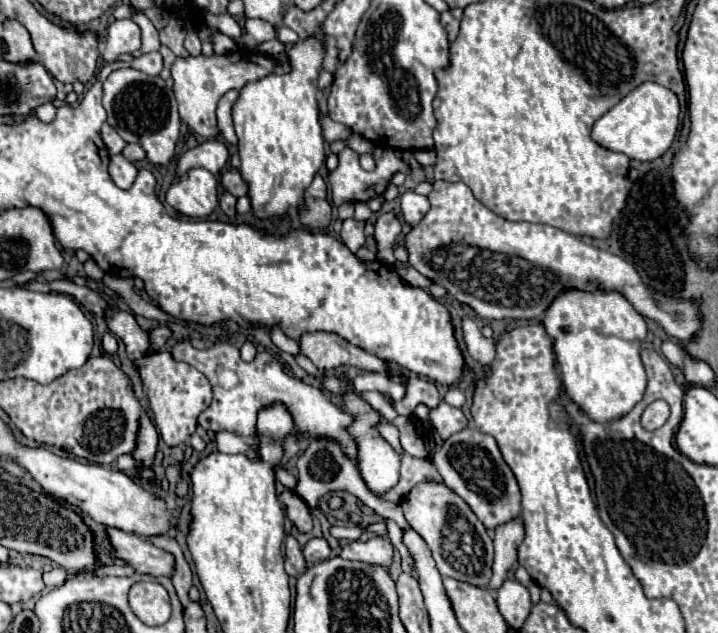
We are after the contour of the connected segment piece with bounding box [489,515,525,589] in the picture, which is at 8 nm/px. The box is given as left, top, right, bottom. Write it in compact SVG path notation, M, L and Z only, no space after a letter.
M521 515L495 529L495 539L493 539L495 541L495 563L493 563L493 577L489 583L493 589L497 589L503 583L507 571L515 565L517 547L521 545L523 537L525 537L525 525L523 525Z

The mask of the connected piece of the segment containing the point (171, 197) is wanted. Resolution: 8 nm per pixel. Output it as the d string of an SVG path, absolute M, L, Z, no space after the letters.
M189 169L167 189L167 203L187 217L207 217L217 207L217 179L207 169Z

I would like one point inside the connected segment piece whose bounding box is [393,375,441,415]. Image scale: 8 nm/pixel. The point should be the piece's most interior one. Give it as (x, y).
(419, 391)

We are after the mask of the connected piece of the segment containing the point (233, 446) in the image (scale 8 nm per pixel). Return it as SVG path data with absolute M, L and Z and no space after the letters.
M227 431L217 433L217 449L221 453L243 453L249 459L259 459L247 439L243 439L243 437L235 435L235 433L227 433Z

